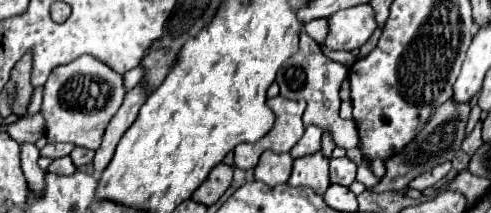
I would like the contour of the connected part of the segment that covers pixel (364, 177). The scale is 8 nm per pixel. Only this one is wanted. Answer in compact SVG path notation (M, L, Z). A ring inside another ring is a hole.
M363 164L363 166L359 166L357 168L357 182L361 182L361 184L365 184L365 188L367 190L373 190L375 188L375 184L379 182L373 174L371 174L371 170Z

